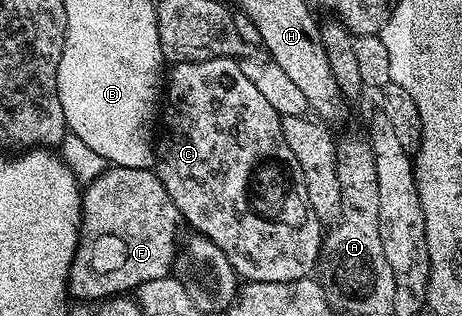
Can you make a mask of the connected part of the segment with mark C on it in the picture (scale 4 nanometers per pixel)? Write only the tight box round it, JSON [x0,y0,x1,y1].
[154,57,322,282]

